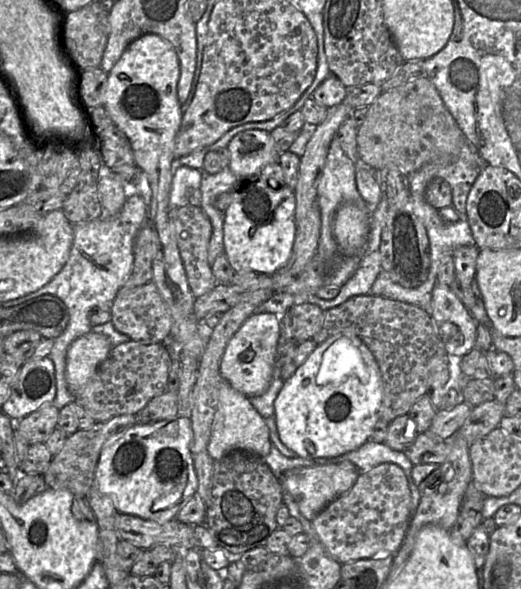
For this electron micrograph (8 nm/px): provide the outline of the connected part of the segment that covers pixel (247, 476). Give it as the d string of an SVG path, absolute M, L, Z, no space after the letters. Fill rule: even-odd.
M235 450L214 461L211 483L211 498L206 510L205 526L212 532L218 545L231 557L240 557L244 552L265 546L268 538L278 528L276 513L282 501L283 488L270 467L251 452Z

